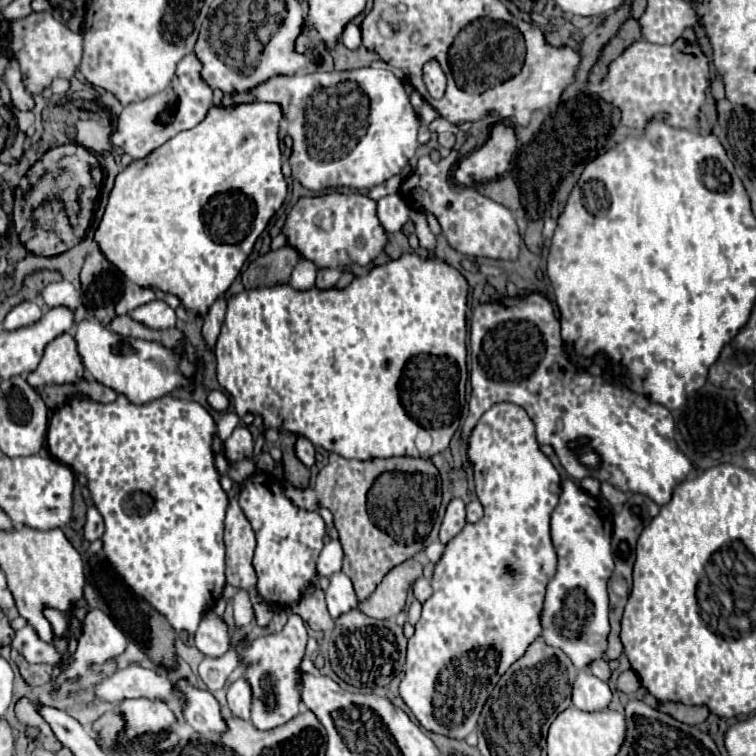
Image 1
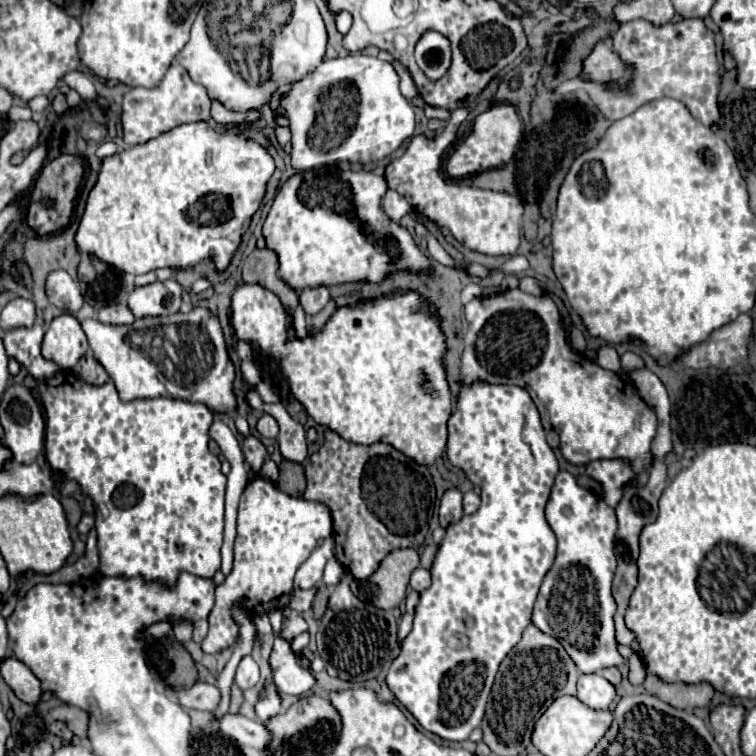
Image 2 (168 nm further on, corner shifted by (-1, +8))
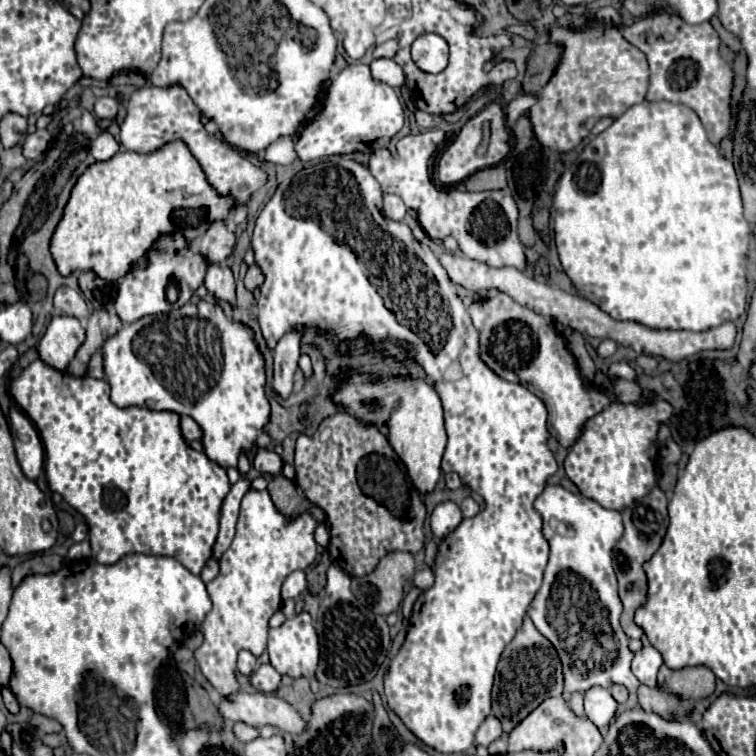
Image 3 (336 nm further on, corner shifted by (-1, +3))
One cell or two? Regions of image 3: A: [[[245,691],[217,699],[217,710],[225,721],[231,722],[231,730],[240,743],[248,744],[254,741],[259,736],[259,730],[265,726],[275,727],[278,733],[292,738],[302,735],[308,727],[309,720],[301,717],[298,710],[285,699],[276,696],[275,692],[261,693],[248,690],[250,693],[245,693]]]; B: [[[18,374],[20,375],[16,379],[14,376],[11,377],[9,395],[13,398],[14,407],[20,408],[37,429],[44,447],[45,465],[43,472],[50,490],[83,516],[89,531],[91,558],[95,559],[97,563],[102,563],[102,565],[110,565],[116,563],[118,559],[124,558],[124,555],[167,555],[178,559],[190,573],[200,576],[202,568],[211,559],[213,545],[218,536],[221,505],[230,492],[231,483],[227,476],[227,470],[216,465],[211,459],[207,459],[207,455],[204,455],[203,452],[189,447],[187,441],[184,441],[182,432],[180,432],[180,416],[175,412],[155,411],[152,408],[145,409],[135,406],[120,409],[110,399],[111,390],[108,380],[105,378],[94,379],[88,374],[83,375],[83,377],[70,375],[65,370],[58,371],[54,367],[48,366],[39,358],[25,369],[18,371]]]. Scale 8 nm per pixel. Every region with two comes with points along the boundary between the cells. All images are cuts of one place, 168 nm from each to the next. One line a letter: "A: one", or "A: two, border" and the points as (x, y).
A: two, border (231, 722), (243, 721), (251, 724), (258, 730)
B: one

